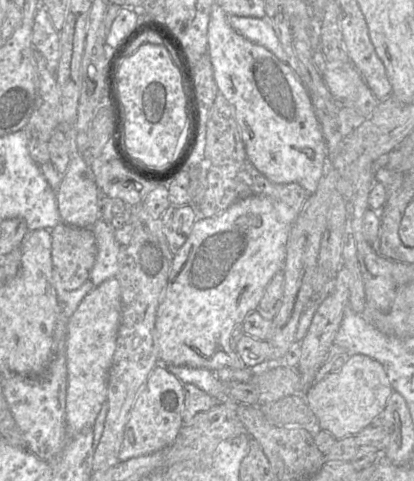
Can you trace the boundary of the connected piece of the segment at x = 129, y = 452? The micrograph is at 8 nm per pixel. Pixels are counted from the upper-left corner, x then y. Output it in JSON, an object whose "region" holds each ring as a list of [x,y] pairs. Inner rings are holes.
{"region":[[[158,363],[135,398],[128,414],[118,456],[119,461],[167,449],[175,441],[183,426],[181,414],[184,398],[184,386],[179,378],[171,373],[167,366]]]}

